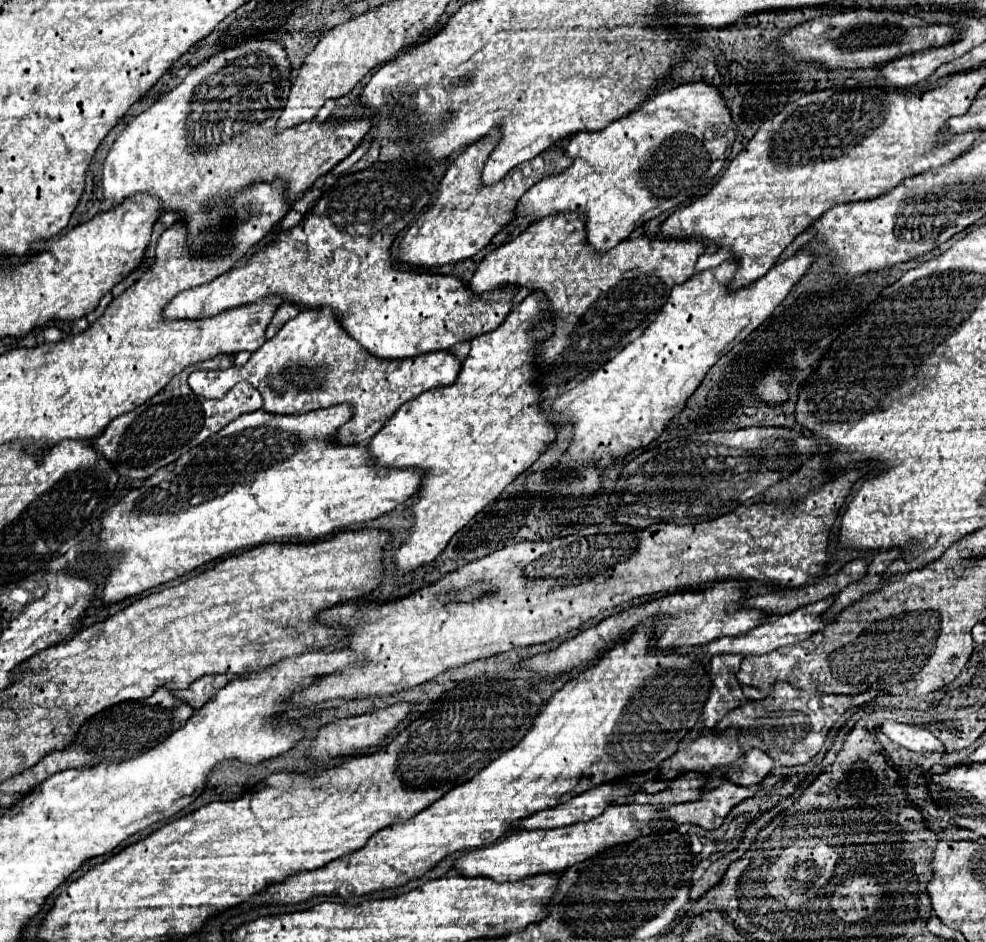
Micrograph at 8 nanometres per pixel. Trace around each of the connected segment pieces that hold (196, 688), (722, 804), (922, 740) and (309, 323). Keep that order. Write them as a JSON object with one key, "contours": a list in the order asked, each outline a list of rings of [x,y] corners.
{"contours":[[[[206,675],[198,681],[194,681],[188,689],[180,689],[174,691],[174,697],[180,697],[182,701],[190,701],[190,705],[194,709],[200,709],[202,705],[206,705],[218,689],[222,689],[228,683],[226,675]]],[[[724,781],[720,787],[712,791],[704,791],[698,801],[672,803],[672,805],[664,805],[662,809],[676,825],[692,823],[704,829],[716,829],[722,825],[722,819],[734,805],[738,805],[740,801],[752,795],[754,795],[754,789]]],[[[884,721],[882,723],[882,733],[888,735],[894,743],[910,749],[910,751],[944,751],[944,745],[924,727],[918,725],[906,725],[906,723],[894,723],[894,721]]],[[[318,309],[316,313],[298,313],[294,319],[290,319],[272,339],[268,339],[258,351],[252,353],[246,365],[242,367],[230,367],[226,371],[194,371],[188,377],[188,383],[196,395],[202,395],[206,399],[222,399],[236,383],[246,381],[258,387],[258,383],[268,383],[276,393],[282,393],[282,387],[290,383],[292,377],[308,377],[314,381],[314,407],[308,405],[310,409],[322,409],[322,407],[332,407],[332,405],[350,405],[352,407],[352,419],[344,423],[338,433],[334,435],[336,445],[364,445],[372,435],[376,435],[382,425],[388,421],[388,417],[406,401],[422,395],[424,391],[430,391],[434,387],[444,387],[452,385],[458,377],[460,371],[460,361],[446,351],[436,351],[436,353],[426,353],[414,359],[404,359],[404,361],[374,361],[376,357],[368,357],[356,341],[352,341],[340,325],[336,325],[336,319],[328,309]]]]}

